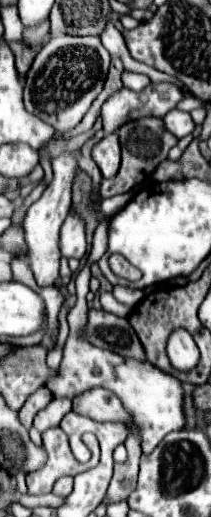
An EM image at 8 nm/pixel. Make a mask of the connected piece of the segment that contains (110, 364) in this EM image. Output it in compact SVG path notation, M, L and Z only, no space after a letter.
M115 214L106 216L97 226L89 252L86 265L81 269L75 279L77 301L68 313L68 325L70 328L68 341L64 345L62 363L56 371L56 377L50 377L46 381L46 387L54 397L76 397L88 389L104 387L112 391L116 397L120 397L126 411L132 415L132 423L140 433L140 443L144 453L150 453L168 433L180 431L184 427L184 413L182 413L182 387L180 381L172 375L160 371L148 361L136 361L126 359L122 355L114 355L112 351L98 349L84 341L79 332L82 331L88 319L88 305L86 295L89 293L89 284L92 277L90 267L97 262L106 252L108 245L108 228Z

